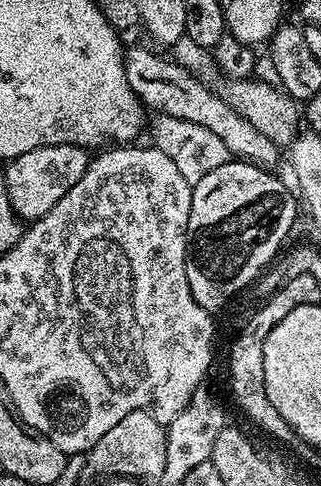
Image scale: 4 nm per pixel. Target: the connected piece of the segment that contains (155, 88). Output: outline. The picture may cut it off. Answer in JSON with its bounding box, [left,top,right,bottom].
[123,46,281,169]

